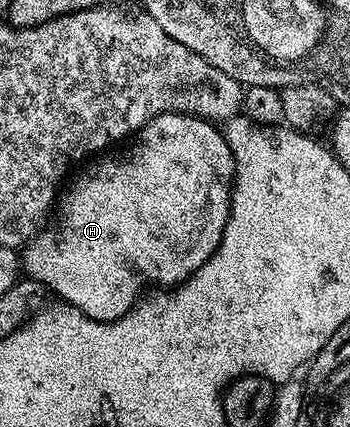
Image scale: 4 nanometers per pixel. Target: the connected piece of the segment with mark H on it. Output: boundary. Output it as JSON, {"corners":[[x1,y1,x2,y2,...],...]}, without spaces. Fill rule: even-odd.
{"corners":[[161,113,148,122,144,128,139,129,129,145,130,150,127,153,122,153,119,157,99,156,82,167,87,167,87,169,79,168,77,170,79,173,73,174,74,182,70,186,69,184,65,186,64,192,56,201,58,226,54,229,54,241,58,244,58,249,34,249,31,253,21,254,22,268,29,280,40,282,49,292,51,289,58,296,55,298,76,307,81,313,97,321,115,321,116,318,123,317,147,292,148,287,177,287,183,281,188,280,214,254,224,233,226,220,230,217,230,191,234,183,234,153,228,147,225,132,215,122,207,121,205,117,196,117,192,113]]}

